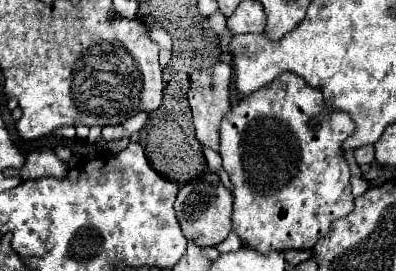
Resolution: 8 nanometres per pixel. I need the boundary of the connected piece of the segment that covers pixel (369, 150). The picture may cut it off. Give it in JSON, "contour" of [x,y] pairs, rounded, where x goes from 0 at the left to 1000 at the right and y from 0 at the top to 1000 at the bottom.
{"contour":[[[922,535],[922,542],[907,542],[896,557],[896,587],[907,609],[917,601],[942,601],[947,594],[947,542],[942,535]]]}

